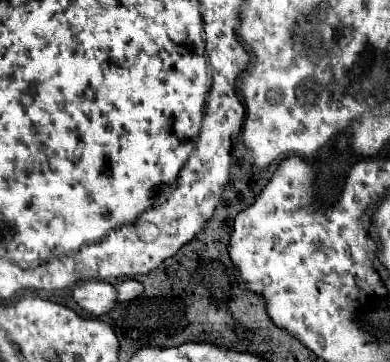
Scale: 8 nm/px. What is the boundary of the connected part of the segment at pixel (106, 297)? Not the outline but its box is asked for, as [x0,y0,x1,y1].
[73,281,117,315]

